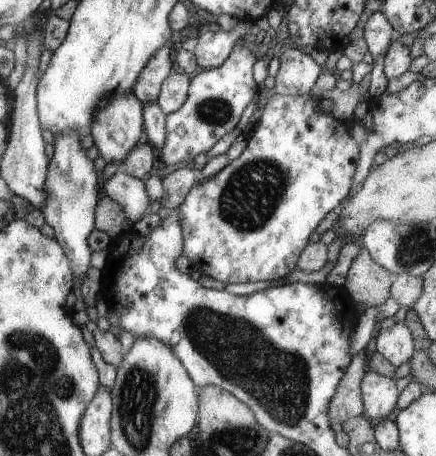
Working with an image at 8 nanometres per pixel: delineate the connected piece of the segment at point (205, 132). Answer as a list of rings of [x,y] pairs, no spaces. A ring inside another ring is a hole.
[[[240,39],[221,66],[203,69],[193,76],[183,106],[166,115],[166,137],[158,156],[166,166],[206,153],[217,140],[221,140],[221,136],[237,126],[243,110],[257,94],[258,82],[253,80],[253,66],[256,66],[257,59],[256,54]]]

